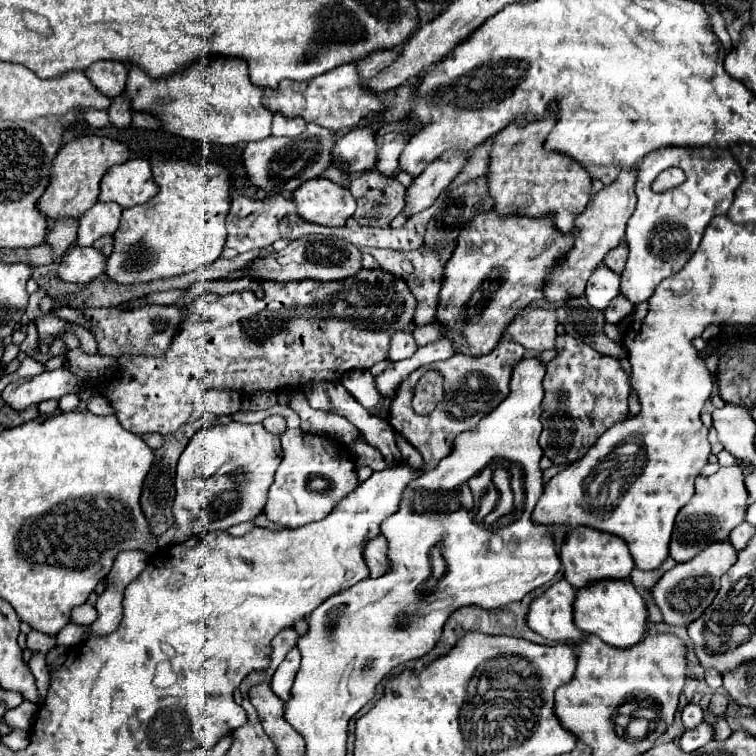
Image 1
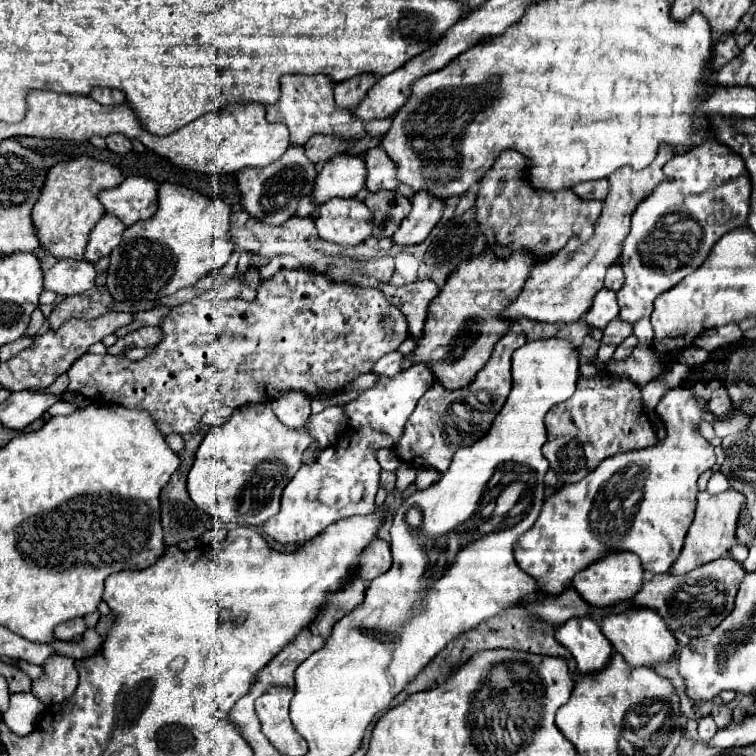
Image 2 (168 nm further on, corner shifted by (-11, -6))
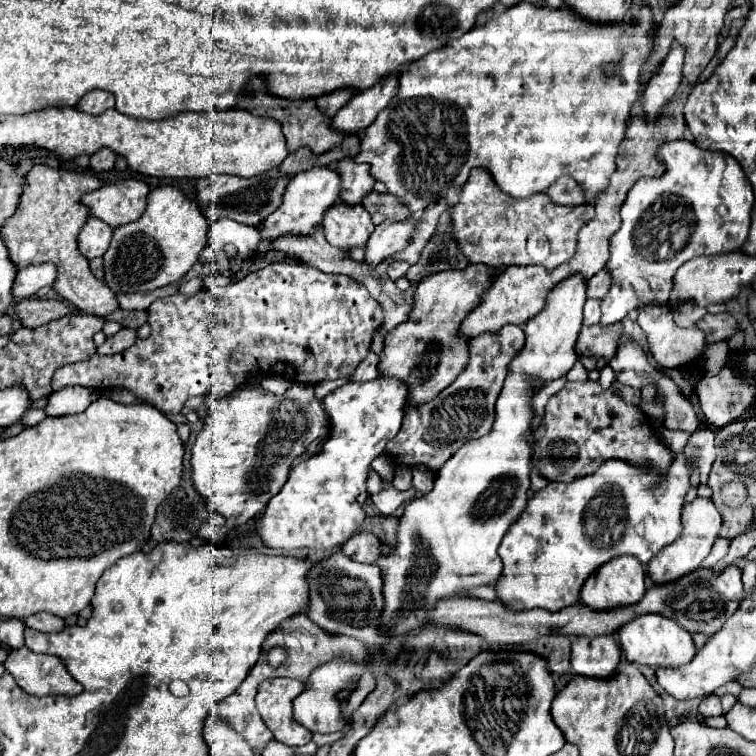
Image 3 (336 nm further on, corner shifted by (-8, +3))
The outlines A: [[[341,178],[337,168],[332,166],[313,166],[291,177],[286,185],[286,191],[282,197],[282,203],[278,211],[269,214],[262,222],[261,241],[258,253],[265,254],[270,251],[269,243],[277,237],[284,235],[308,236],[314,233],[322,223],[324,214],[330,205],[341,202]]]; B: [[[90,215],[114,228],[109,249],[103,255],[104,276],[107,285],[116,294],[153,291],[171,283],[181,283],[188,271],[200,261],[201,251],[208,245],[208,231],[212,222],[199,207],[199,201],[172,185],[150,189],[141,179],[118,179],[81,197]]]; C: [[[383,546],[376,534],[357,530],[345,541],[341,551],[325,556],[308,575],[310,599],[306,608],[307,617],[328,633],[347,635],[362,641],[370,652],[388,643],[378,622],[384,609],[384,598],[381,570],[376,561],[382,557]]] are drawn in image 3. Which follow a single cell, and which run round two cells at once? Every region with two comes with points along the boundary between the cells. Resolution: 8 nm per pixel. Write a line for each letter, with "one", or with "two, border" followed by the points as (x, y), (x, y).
A: one
B: two, border (151, 189), (146, 196), (146, 206), (138, 219), (119, 224), (114, 228)
C: two, border (340, 551), (359, 562), (375, 564)

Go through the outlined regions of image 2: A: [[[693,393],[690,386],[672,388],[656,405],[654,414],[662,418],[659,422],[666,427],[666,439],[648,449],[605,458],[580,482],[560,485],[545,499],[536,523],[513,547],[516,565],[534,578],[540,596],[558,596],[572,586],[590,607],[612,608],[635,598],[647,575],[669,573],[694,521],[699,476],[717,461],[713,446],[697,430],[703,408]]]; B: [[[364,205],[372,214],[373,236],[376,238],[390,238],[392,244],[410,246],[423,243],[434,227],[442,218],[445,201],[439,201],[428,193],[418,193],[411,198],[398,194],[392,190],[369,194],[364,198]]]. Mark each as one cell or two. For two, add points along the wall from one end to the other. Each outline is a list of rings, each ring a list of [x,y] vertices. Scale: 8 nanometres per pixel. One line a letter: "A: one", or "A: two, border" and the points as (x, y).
A: two, border (647, 574), (633, 552), (610, 552), (602, 559), (584, 567), (572, 579), (572, 585)
B: two, border (410, 198), (409, 212), (401, 220), (390, 237)

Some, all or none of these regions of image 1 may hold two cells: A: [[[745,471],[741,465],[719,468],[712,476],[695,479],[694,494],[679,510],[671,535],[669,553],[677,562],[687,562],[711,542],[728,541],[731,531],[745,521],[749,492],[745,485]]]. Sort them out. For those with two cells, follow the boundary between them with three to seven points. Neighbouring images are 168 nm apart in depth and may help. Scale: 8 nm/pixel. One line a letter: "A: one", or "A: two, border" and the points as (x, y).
A: one

